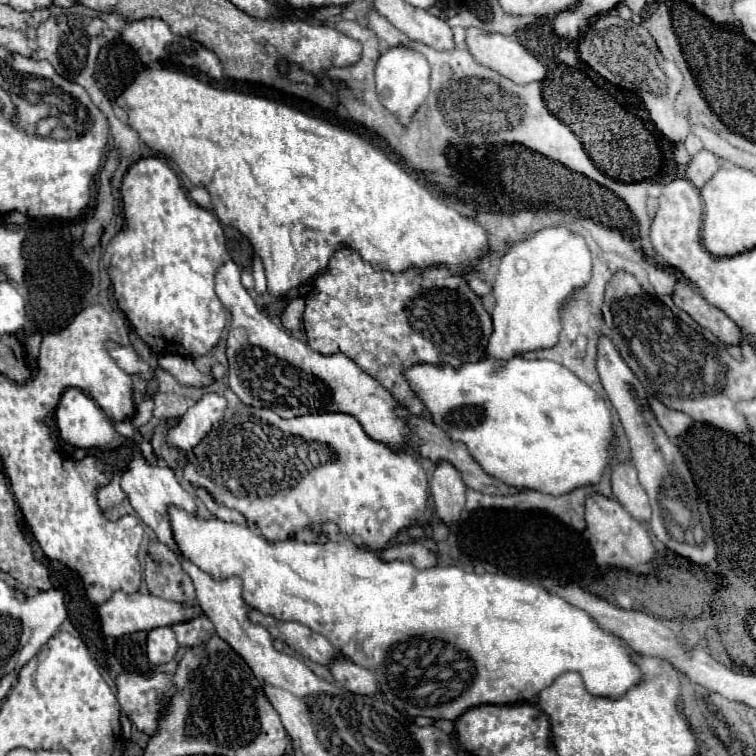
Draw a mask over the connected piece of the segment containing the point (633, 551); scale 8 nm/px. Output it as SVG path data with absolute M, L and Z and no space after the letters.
M601 494L589 496L585 502L585 520L589 530L589 544L601 568L617 566L617 568L629 568L639 574L649 574L653 570L651 562L655 556L655 548L651 544L647 528L641 522L637 522L617 500L605 498Z

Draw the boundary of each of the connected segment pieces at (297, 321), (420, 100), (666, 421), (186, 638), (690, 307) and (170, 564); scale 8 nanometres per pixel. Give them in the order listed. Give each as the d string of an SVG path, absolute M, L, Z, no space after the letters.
M297 298L297 300L291 300L283 314L281 314L281 324L287 328L287 330L299 330L301 328L301 318L303 318L303 308L305 308L305 300L303 298Z
M397 46L385 52L375 66L375 82L377 82L377 96L379 102L397 118L399 124L407 126L415 112L425 104L425 98L429 94L429 64L425 58L409 48Z
M649 398L649 406L653 406L653 414L655 414L659 426L665 430L665 434L669 434L669 438L681 436L681 434L693 424L691 416L667 408L667 406L665 406L661 400L657 400L657 398Z
M199 616L195 620L173 626L173 632L179 640L179 646L193 648L193 646L201 646L209 638L213 638L215 636L215 626L213 626L213 622L209 622L207 616Z
M677 282L673 292L673 302L681 310L685 310L699 326L713 332L723 344L739 344L741 342L741 330L739 326L719 308L705 302L701 294L691 290L687 284Z
M155 542L149 546L145 560L145 582L149 586L149 592L155 596L183 604L197 604L189 574L185 574L177 554L165 544Z

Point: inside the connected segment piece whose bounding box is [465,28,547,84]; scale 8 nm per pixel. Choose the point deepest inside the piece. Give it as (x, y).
(505, 55)

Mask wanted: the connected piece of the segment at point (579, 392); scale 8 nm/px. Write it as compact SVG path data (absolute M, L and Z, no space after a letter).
M519 354L509 360L483 356L477 362L461 364L461 368L421 362L405 368L405 378L431 414L431 422L441 426L453 442L463 442L489 476L509 486L561 496L575 488L597 484L611 458L609 440L613 426L605 400L557 362L527 360Z

